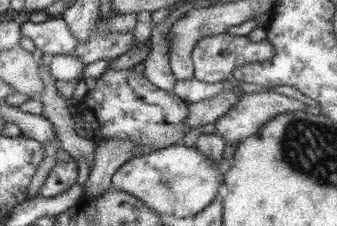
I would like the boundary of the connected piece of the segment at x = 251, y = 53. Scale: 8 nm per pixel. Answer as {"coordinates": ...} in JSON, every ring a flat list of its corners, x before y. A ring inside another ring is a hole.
{"coordinates":[[223,32,200,39,193,48,191,57,194,63,194,78,204,83,227,83,231,81,231,72,254,61,267,61,274,56,273,46,268,39,253,42,247,36,234,36]]}

